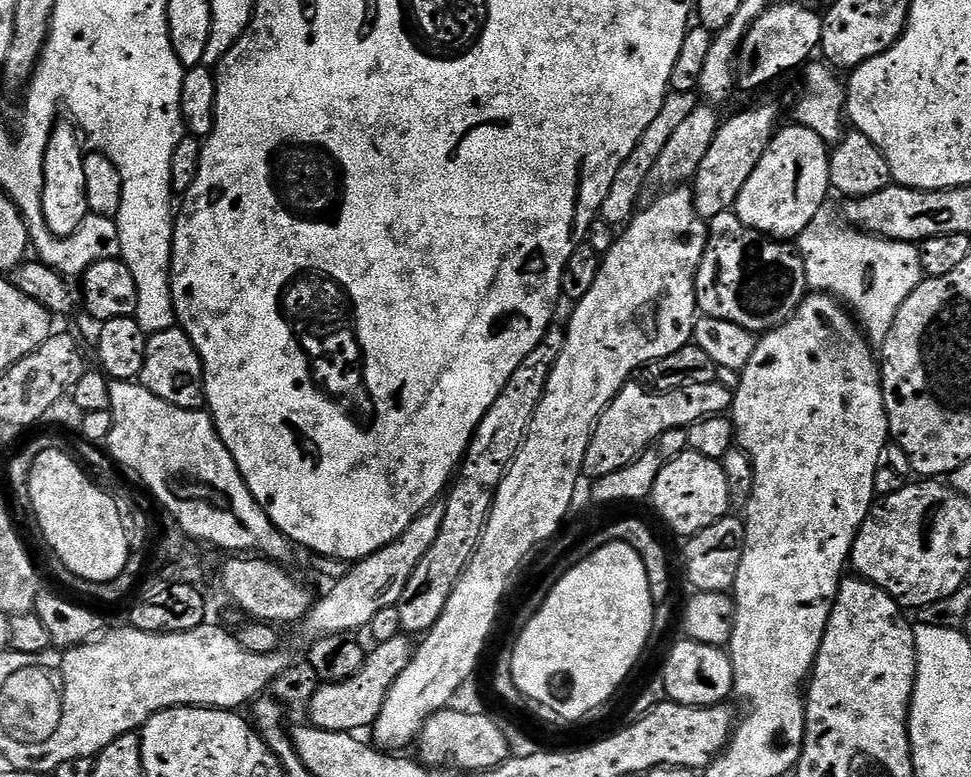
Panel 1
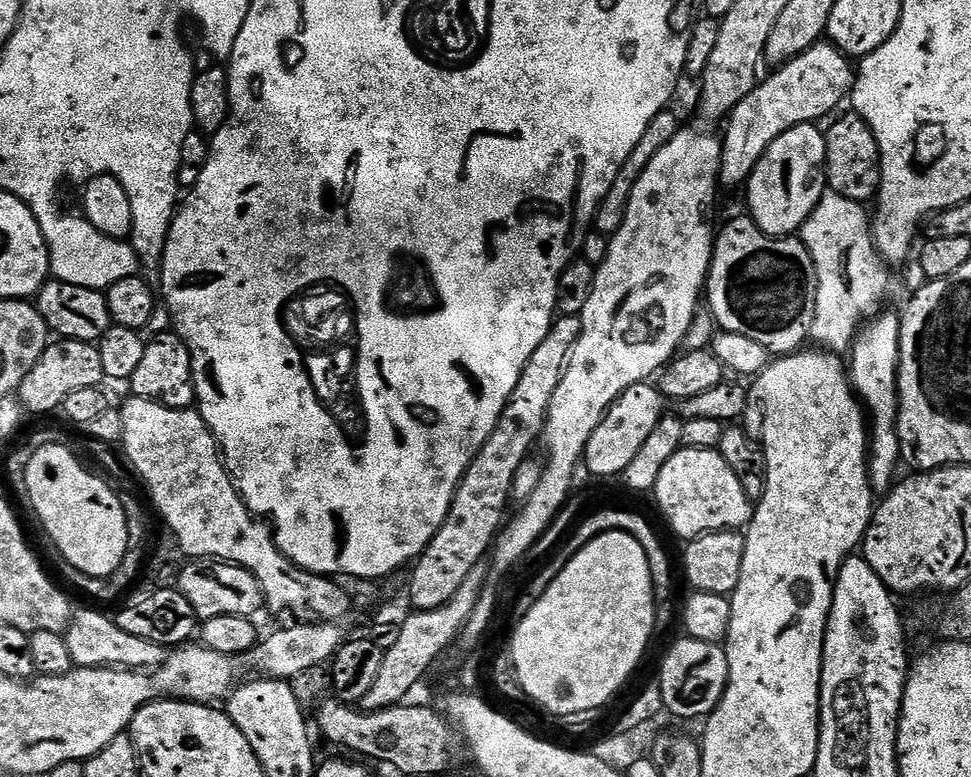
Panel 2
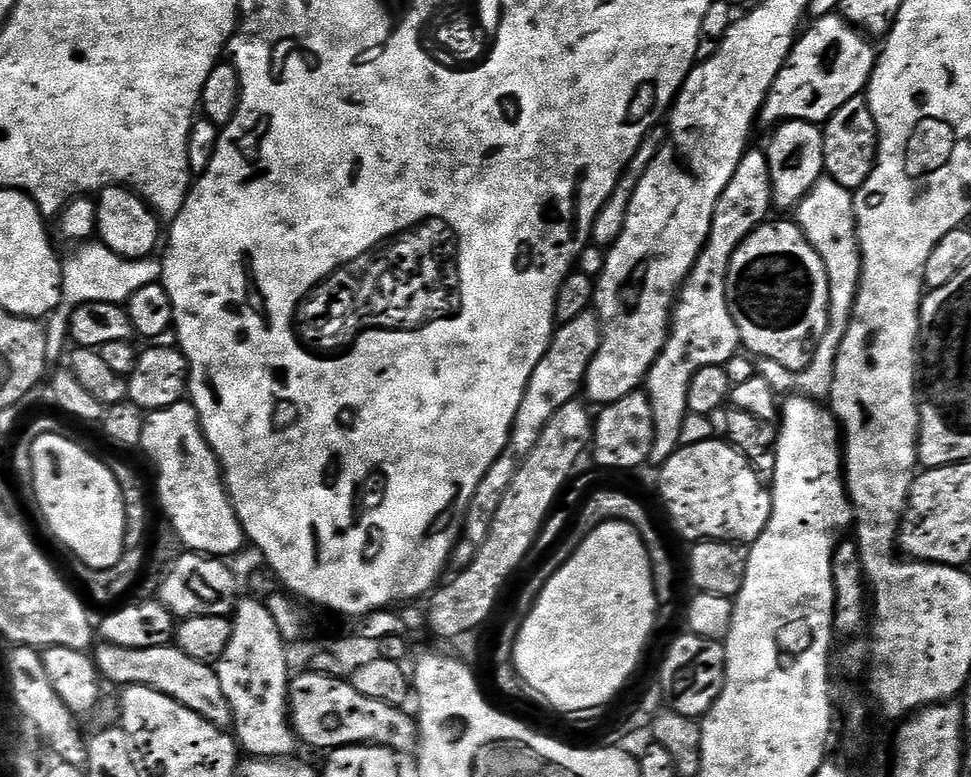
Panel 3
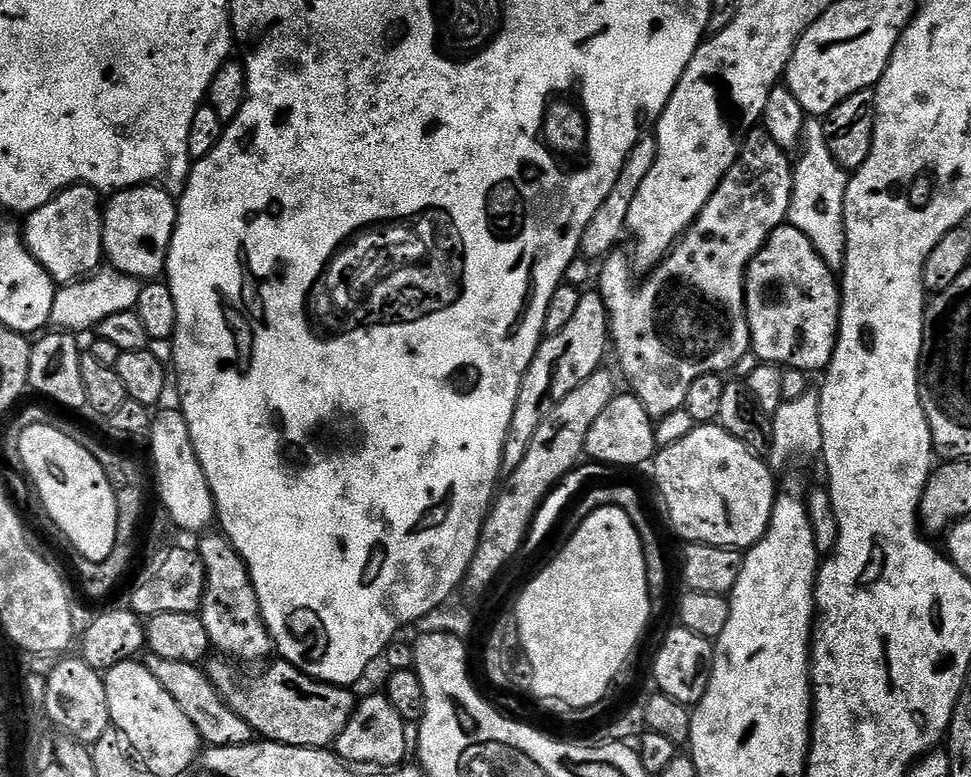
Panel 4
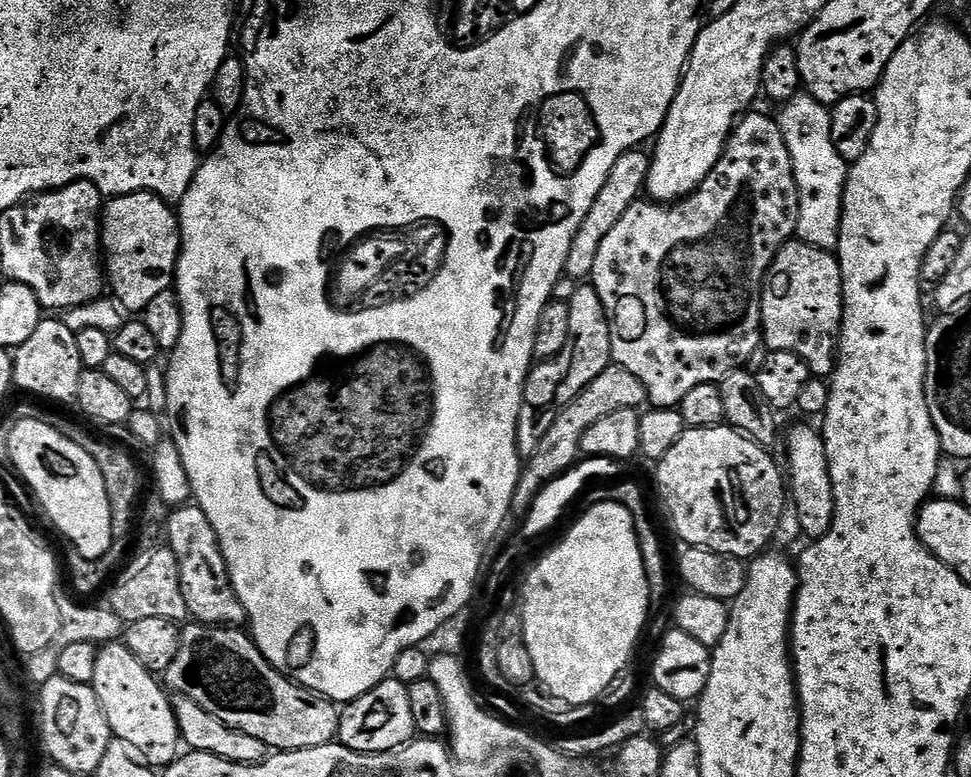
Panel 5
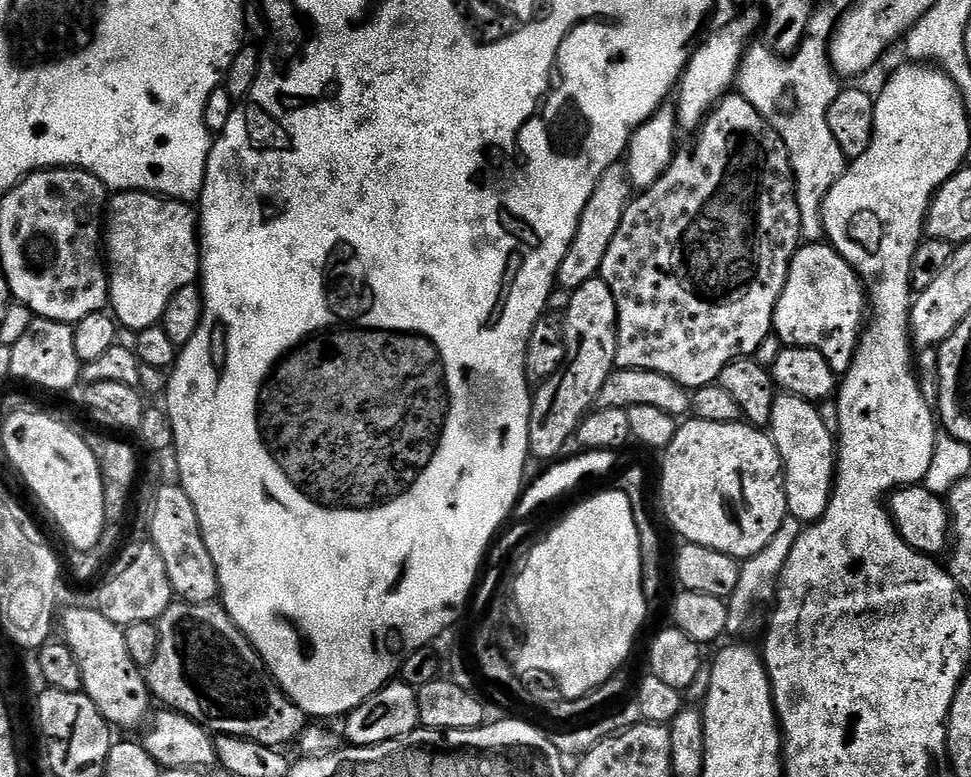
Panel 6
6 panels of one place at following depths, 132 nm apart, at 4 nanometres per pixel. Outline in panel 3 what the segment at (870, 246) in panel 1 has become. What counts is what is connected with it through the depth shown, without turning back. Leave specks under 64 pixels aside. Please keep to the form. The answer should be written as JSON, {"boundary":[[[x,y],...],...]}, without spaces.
{"boundary":[[[821,178],[812,183],[794,209],[794,222],[804,231],[804,237],[808,239],[810,246],[814,246],[818,258],[822,258],[822,266],[826,266],[826,278],[830,286],[828,329],[817,342],[812,361],[796,373],[795,391],[802,396],[824,398],[831,393],[838,350],[852,317],[852,306],[860,285],[860,244],[856,241],[856,215],[852,197],[853,193],[838,186],[838,182]]]}

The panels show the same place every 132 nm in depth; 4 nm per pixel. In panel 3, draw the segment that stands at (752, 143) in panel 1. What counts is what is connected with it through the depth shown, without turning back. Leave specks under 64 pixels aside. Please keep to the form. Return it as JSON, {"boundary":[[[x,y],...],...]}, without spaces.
{"boundary":[[[839,14],[821,16],[813,19],[811,23],[812,28],[803,29],[802,35],[792,46],[792,53],[788,55],[787,62],[774,78],[768,96],[760,107],[758,115],[760,124],[779,126],[786,120],[805,120],[811,124],[823,125],[824,121],[829,120],[834,114],[834,110],[842,106],[842,102],[850,102],[850,98],[861,95],[867,89],[878,55],[877,49],[875,47],[872,49],[873,41],[861,35]]]}

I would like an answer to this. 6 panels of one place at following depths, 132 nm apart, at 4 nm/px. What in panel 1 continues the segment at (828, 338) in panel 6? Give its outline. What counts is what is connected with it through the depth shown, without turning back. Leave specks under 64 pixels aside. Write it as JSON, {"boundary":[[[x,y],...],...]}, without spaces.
{"boundary":[[[729,210],[707,221],[708,245],[702,254],[702,262],[696,271],[696,307],[705,316],[734,322],[757,334],[773,332],[780,328],[798,310],[810,289],[806,282],[806,266],[802,262],[797,245],[769,238],[746,226],[735,211]]]}

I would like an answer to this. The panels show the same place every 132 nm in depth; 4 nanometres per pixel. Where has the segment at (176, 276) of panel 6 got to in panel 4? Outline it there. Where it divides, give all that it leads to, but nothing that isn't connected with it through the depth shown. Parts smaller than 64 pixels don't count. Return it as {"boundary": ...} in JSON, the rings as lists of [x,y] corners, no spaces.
{"boundary":[[[141,186],[127,188],[121,192],[111,193],[103,205],[104,225],[102,238],[104,239],[104,254],[107,263],[122,275],[132,276],[141,282],[152,282],[165,275],[168,267],[168,251],[172,235],[176,229],[177,201],[173,193],[160,186]]]}

